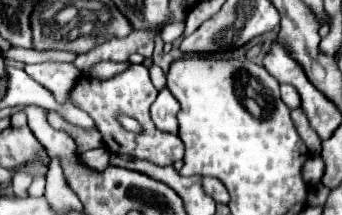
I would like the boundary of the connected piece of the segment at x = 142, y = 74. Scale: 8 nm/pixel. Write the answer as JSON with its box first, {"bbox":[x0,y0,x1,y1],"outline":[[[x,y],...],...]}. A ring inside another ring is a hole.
{"bbox":[72,64,184,166],"outline":[[[130,64],[124,72],[112,76],[108,80],[80,76],[72,88],[72,100],[74,100],[74,104],[78,104],[78,108],[82,108],[86,114],[90,114],[90,118],[94,120],[96,128],[102,134],[104,146],[112,154],[130,154],[132,158],[148,160],[156,166],[172,166],[176,160],[184,158],[182,140],[174,134],[160,132],[150,118],[150,104],[156,100],[156,88],[150,82],[150,74],[144,64]],[[120,114],[136,118],[142,124],[142,134],[132,134],[132,132],[124,130],[122,124],[118,122]]]}

